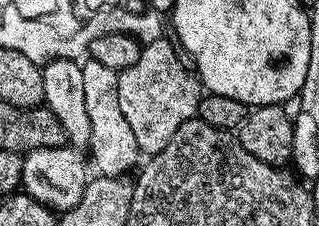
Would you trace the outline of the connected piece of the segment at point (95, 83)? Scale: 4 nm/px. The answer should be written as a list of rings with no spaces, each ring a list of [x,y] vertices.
[[[90,58],[81,63],[81,70],[83,97],[86,98],[87,115],[90,117],[90,140],[86,148],[88,152],[92,151],[91,163],[94,168],[96,163],[95,171],[101,176],[124,176],[132,167],[135,169],[141,163],[142,153],[138,141],[134,138],[134,130],[130,130],[126,118],[122,115],[122,105],[118,103],[120,73]]]

